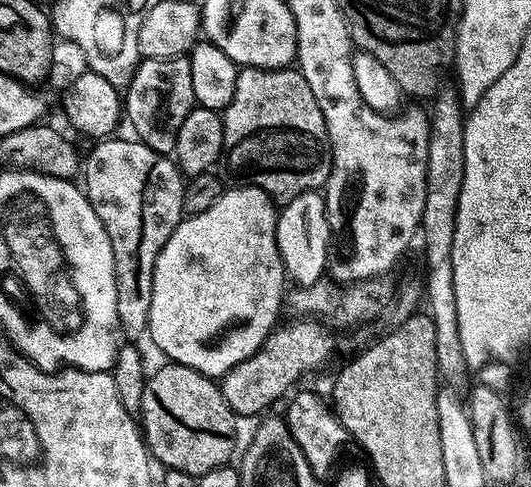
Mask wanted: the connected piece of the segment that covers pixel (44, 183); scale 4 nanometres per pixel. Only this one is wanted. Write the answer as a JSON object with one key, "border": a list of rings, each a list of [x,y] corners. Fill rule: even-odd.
{"border":[[[24,172],[24,182],[28,182],[28,190],[47,192],[54,188],[54,204],[51,206],[52,215],[55,215],[56,234],[58,234],[58,240],[62,242],[62,248],[66,250],[68,262],[74,272],[74,282],[76,282],[78,290],[82,288],[80,290],[81,298],[84,298],[88,312],[96,312],[96,308],[104,308],[104,310],[100,310],[100,312],[104,312],[104,326],[108,324],[106,320],[110,320],[110,324],[118,324],[114,320],[114,316],[118,316],[118,304],[116,303],[116,277],[114,276],[112,245],[110,238],[106,236],[102,220],[98,220],[83,189],[77,183],[75,186],[75,181],[35,172]]]}

